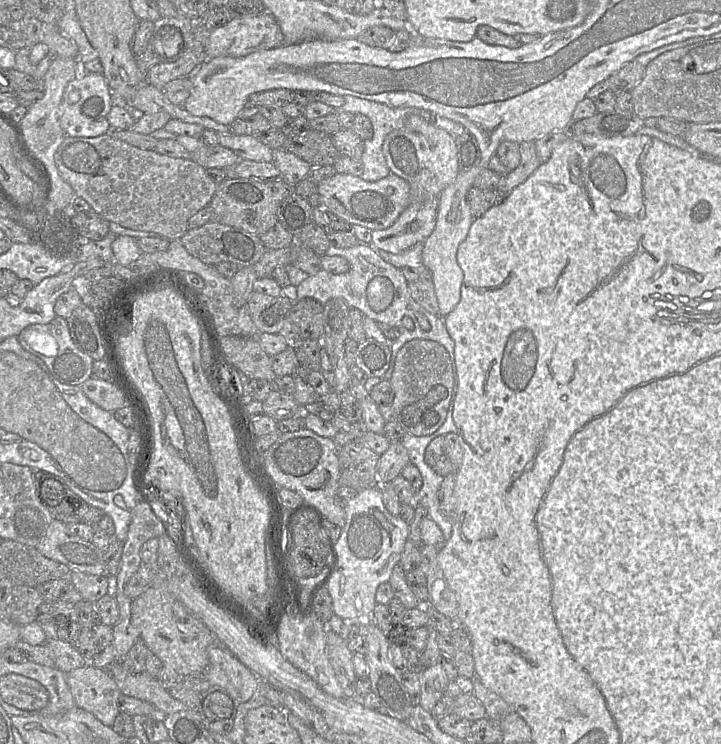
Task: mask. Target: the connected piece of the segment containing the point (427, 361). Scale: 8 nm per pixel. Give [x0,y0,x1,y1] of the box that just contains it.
[389,339,454,436]

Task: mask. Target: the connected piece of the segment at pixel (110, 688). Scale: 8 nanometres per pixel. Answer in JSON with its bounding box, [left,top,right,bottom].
[65,663,123,727]

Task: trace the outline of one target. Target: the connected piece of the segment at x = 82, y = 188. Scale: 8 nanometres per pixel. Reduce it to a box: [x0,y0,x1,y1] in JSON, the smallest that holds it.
[54,133,218,240]

